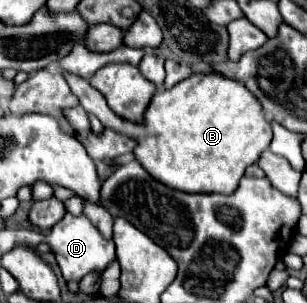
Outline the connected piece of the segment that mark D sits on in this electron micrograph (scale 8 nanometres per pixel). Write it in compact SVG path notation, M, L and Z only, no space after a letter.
M67 213L47 235L47 243L51 245L51 251L55 255L55 261L65 277L65 281L81 281L87 273L103 273L113 261L115 261L115 243L111 239L105 239L101 235L93 235L99 233L99 229L95 229L95 225L85 217L85 215L71 215Z

